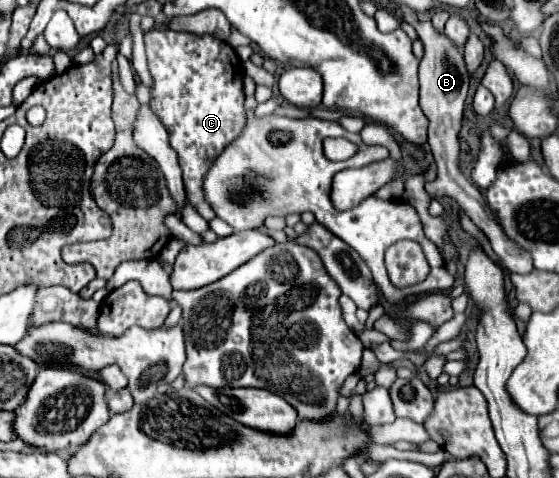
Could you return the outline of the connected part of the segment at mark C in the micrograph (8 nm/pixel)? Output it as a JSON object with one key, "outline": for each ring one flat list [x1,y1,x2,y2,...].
{"outline":[[150,30,144,34,148,68,154,78,150,108,170,134,170,144,178,152,184,172,184,186,192,206,206,218,214,220,206,198,202,198,202,178,210,162,238,138,246,126,242,62,234,48,214,36,196,36,190,32]]}

